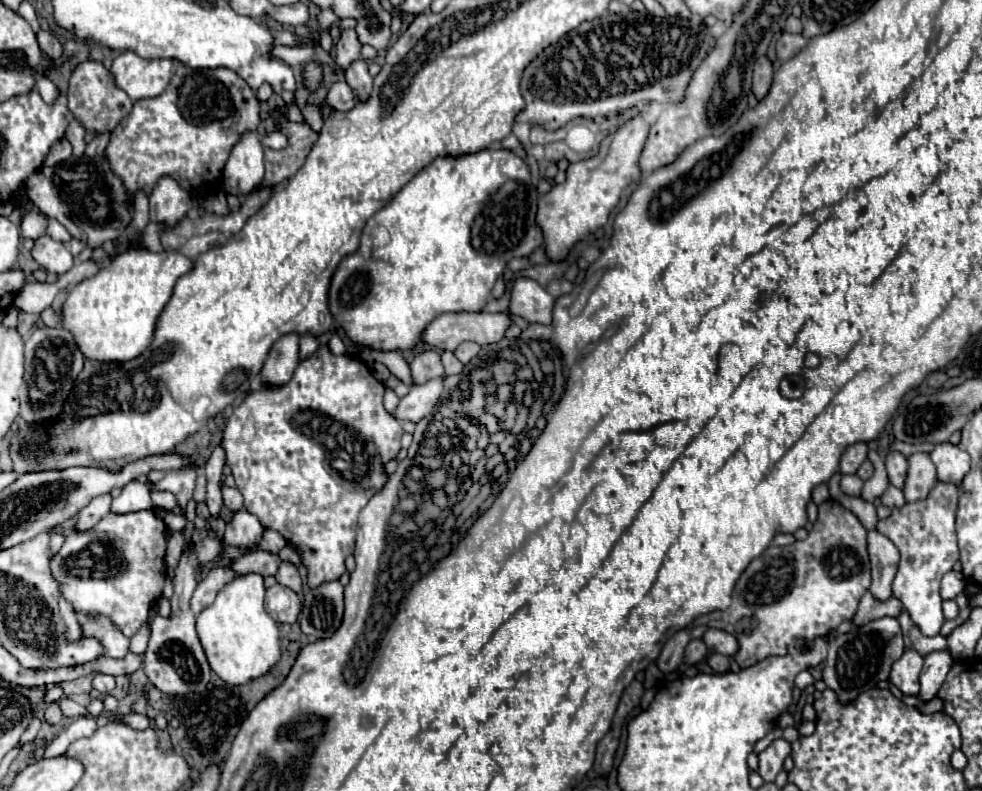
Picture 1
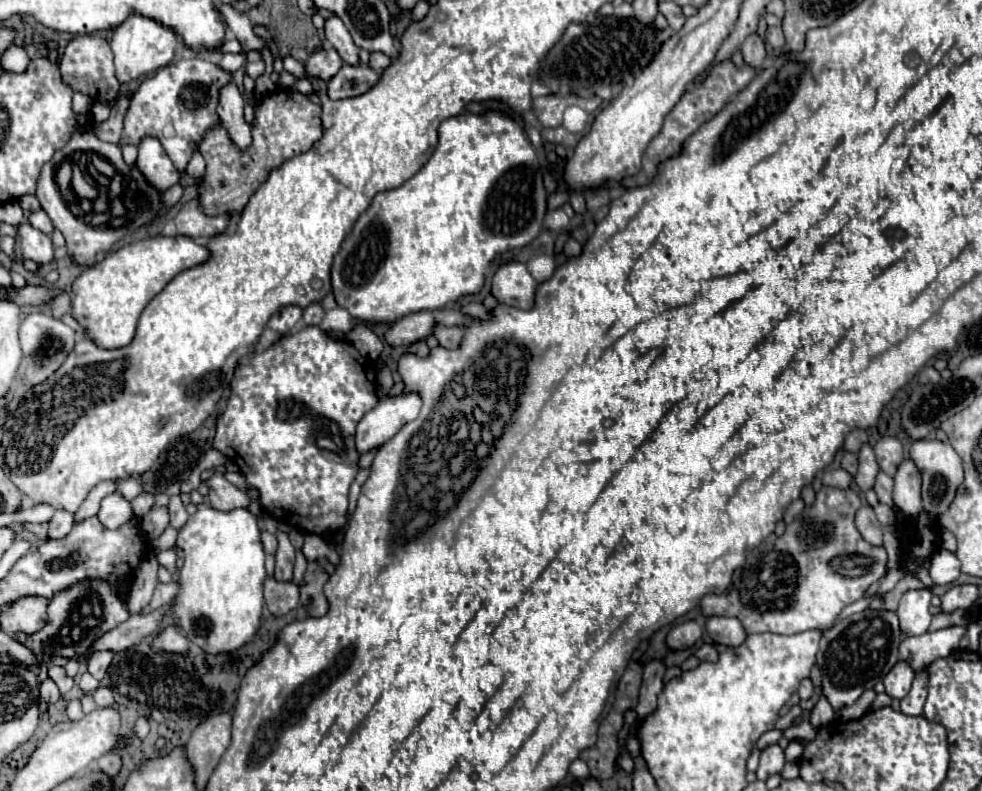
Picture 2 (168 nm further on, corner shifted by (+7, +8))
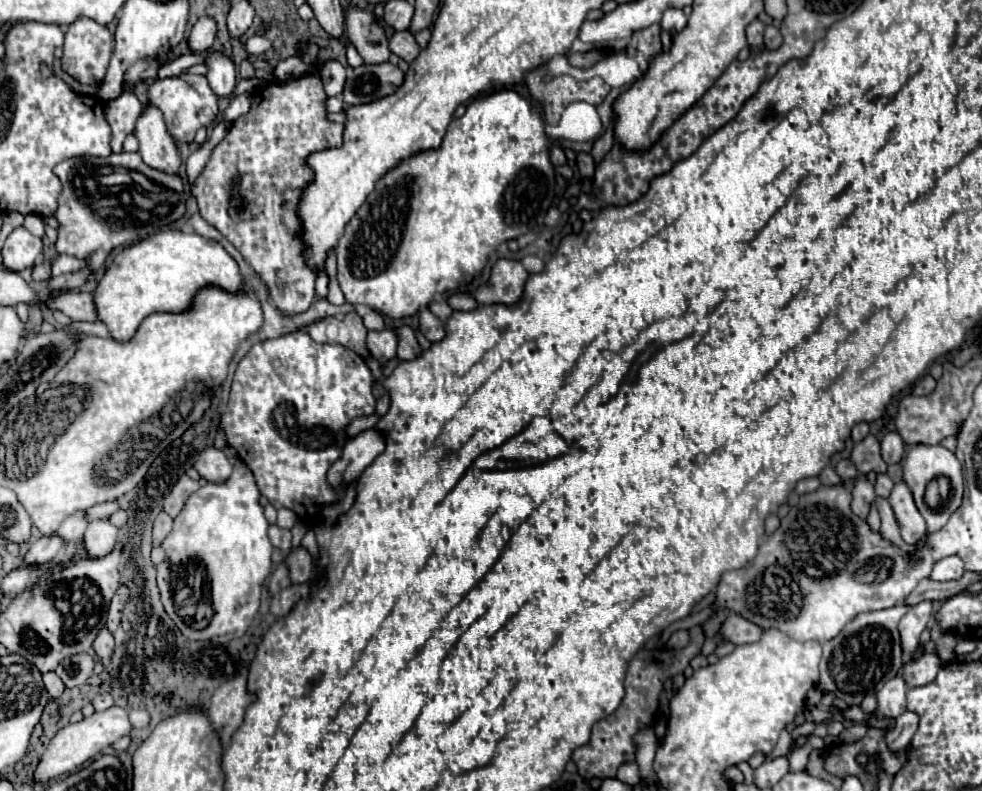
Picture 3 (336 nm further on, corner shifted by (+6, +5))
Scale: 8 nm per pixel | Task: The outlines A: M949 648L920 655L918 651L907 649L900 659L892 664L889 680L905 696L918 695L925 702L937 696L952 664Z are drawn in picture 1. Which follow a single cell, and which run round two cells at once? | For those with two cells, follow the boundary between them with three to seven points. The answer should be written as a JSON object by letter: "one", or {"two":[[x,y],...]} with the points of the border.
{"A":{"two":[[923,656],[923,665],[918,680],[920,685],[918,694]]}}

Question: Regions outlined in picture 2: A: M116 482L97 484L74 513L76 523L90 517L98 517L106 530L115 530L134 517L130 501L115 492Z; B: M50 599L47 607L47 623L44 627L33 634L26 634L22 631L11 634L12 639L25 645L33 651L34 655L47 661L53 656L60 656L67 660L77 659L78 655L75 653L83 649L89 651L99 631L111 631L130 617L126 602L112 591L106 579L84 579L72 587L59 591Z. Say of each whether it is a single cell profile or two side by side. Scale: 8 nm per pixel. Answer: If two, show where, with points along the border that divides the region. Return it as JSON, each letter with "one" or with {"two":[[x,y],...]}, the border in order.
{"A":{"two":[[114,492],[108,494],[100,502],[96,516]]},"B":"one"}

